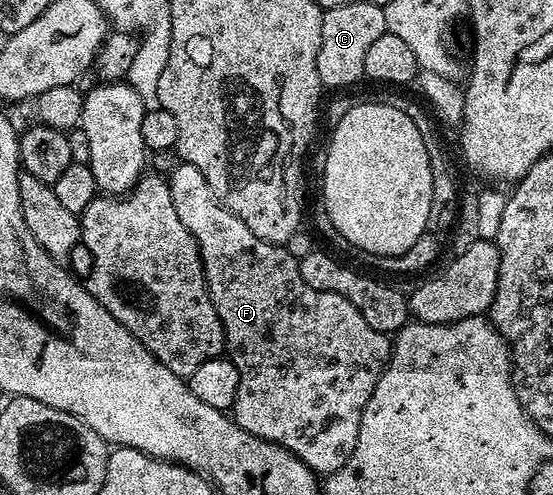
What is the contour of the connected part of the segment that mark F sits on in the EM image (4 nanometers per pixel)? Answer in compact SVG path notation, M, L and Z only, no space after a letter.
M185 162L179 163L179 165L179 168L174 173L169 173L168 176L172 190L172 206L176 206L176 215L180 218L180 222L184 222L184 226L188 226L188 230L196 238L206 279L206 289L210 295L210 301L216 306L216 314L220 318L222 329L226 335L225 351L228 353L230 361L236 366L236 374L240 374L240 386L236 390L236 402L232 409L235 422L244 430L248 430L248 434L256 434L256 438L264 438L268 442L279 444L281 448L294 452L296 458L303 460L316 474L329 474L340 470L340 466L344 466L344 462L348 462L352 450L356 450L356 438L360 434L362 411L368 398L372 398L372 390L376 386L380 374L386 369L387 362L390 361L392 344L387 333L372 330L372 326L368 326L368 322L364 322L364 314L360 314L360 310L356 310L356 306L352 306L352 302L348 302L348 298L340 298L340 294L312 290L312 286L308 286L308 282L304 282L304 278L300 278L299 261L285 246L258 240L256 234L252 234L252 230L248 230L248 226L244 226L244 222L240 222L240 218L236 218L236 214L232 214L215 198L208 182L204 182L204 174L200 174L200 170L196 170L196 166Z

